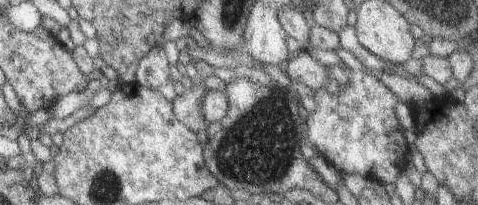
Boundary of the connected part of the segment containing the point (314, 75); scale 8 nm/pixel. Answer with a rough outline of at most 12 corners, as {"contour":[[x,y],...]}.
{"contour":[[301,50],[285,65],[285,77],[311,90],[325,87],[331,67]]}

